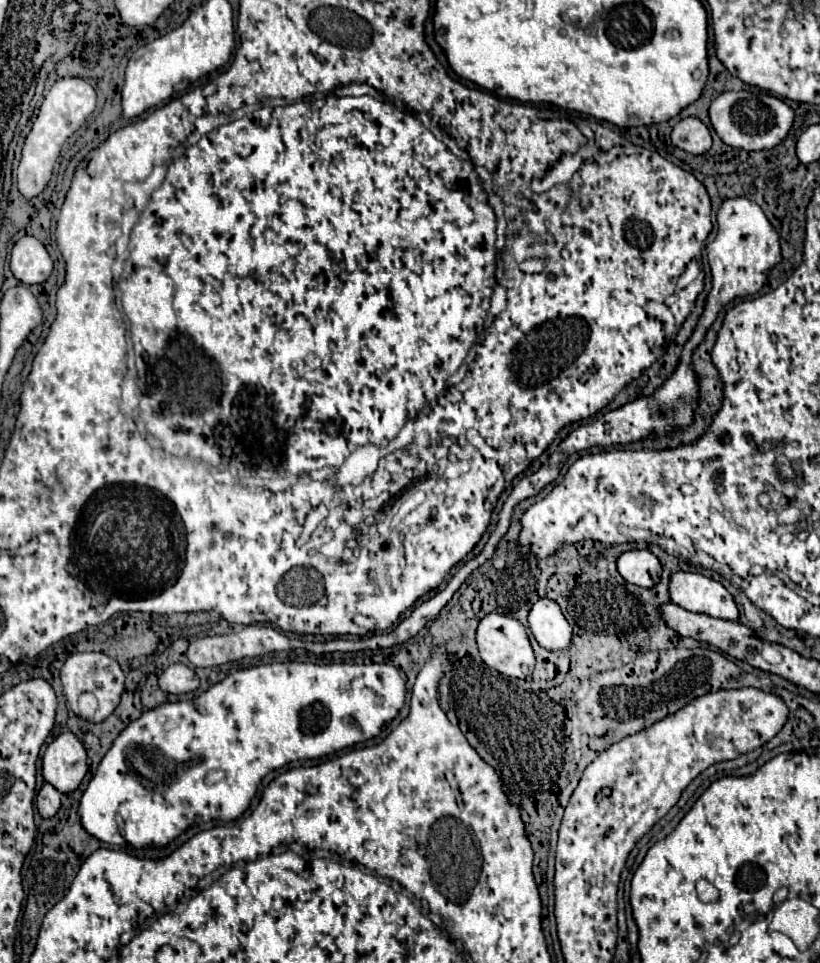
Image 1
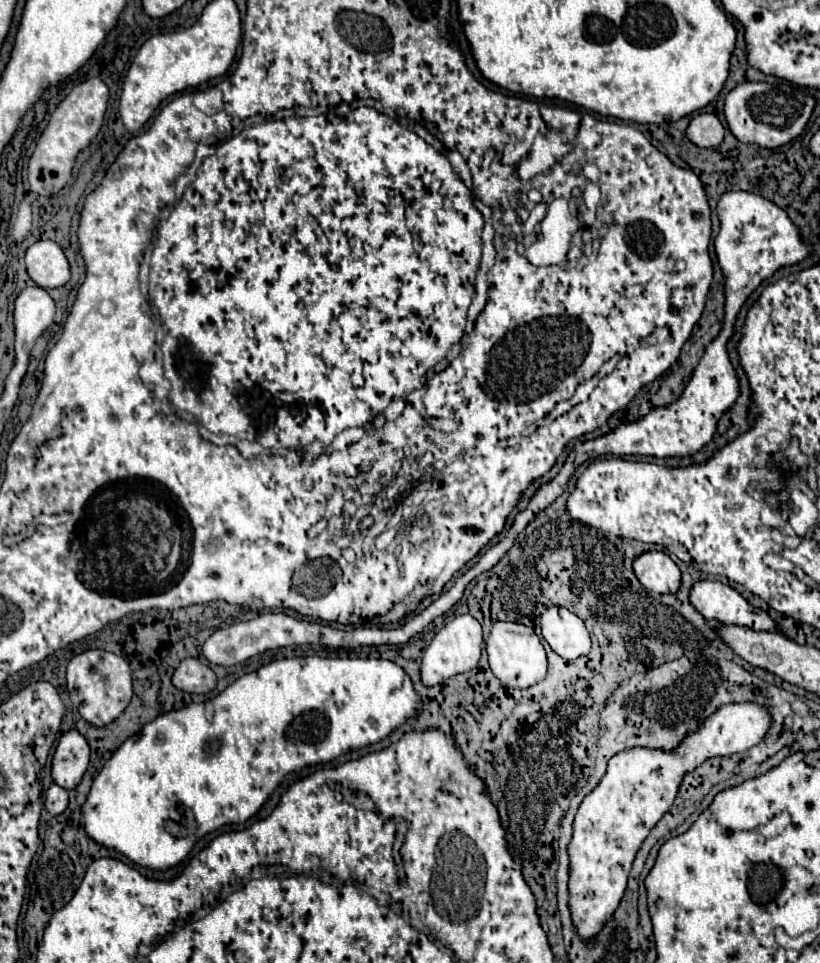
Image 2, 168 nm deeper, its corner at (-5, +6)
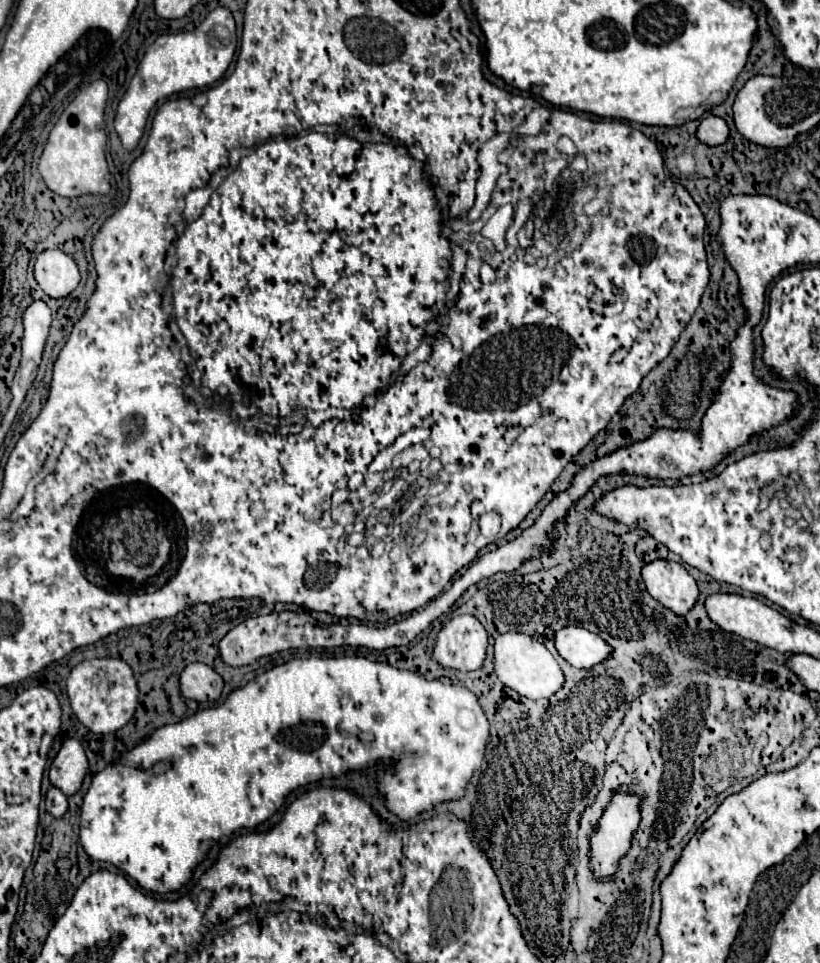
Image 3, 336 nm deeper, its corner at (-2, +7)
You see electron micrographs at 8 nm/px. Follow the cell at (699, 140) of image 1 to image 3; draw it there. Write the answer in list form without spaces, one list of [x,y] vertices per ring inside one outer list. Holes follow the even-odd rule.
[[[710,114],[710,116],[702,118],[696,136],[698,136],[698,140],[700,140],[702,144],[708,144],[708,146],[720,146],[720,144],[724,144],[724,142],[728,140],[730,128],[728,128],[728,124],[726,124],[722,118]]]

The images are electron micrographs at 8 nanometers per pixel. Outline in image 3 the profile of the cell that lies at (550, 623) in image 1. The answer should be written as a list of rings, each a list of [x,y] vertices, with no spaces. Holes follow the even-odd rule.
[[[568,626],[556,632],[556,650],[574,668],[584,668],[584,670],[594,668],[596,664],[608,660],[612,654],[610,644],[606,640],[578,626]]]

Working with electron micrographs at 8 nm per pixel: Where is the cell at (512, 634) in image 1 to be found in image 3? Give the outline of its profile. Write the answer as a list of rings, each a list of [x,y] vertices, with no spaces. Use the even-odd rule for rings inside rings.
[[[518,632],[502,634],[496,638],[494,644],[494,672],[506,684],[508,688],[516,690],[520,696],[526,696],[530,700],[542,700],[554,696],[564,686],[564,674],[554,660],[554,656],[548,652],[548,648],[534,638]]]

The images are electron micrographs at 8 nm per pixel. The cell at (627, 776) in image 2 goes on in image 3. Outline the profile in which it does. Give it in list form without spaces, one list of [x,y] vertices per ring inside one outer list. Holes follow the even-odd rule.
[[[616,792],[610,806],[606,808],[600,826],[596,830],[596,834],[590,840],[590,856],[592,856],[592,868],[594,874],[598,878],[614,878],[616,874],[616,866],[618,860],[628,852],[630,848],[630,840],[632,840],[632,832],[638,828],[640,824],[640,796],[636,794],[622,794]]]

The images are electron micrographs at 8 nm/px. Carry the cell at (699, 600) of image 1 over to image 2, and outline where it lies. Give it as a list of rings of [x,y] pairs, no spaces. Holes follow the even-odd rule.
[[[697,581],[689,591],[689,601],[705,619],[753,627],[755,631],[775,631],[775,621],[761,609],[751,607],[733,587],[721,581]]]

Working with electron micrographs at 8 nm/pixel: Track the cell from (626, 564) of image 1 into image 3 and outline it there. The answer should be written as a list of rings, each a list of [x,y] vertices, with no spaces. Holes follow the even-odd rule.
[[[656,560],[646,564],[642,578],[650,596],[678,616],[686,616],[698,600],[700,590],[696,580],[678,562]]]

